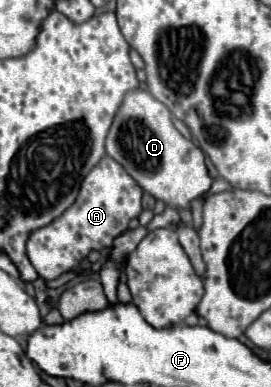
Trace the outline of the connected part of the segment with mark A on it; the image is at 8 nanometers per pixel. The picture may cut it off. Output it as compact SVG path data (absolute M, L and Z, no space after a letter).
M104 156L102 162L96 164L82 180L76 202L60 218L56 218L48 226L34 230L28 236L26 254L38 276L44 280L54 280L64 272L78 268L92 250L110 248L114 238L128 230L128 222L140 216L142 194L144 190L122 168L122 164L118 164L110 156Z

